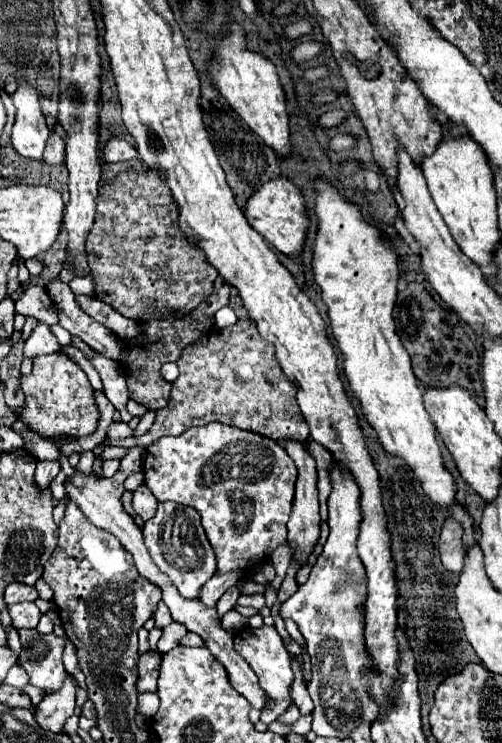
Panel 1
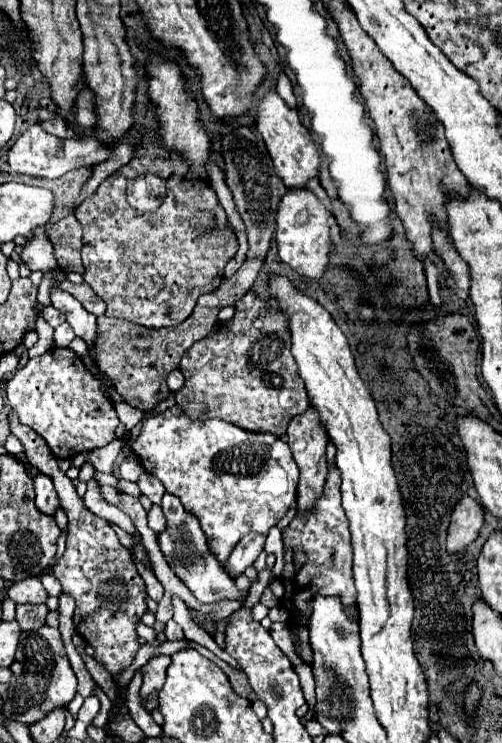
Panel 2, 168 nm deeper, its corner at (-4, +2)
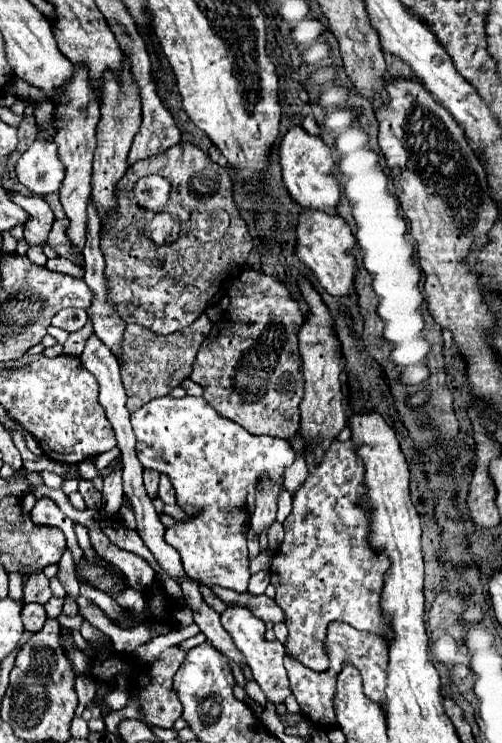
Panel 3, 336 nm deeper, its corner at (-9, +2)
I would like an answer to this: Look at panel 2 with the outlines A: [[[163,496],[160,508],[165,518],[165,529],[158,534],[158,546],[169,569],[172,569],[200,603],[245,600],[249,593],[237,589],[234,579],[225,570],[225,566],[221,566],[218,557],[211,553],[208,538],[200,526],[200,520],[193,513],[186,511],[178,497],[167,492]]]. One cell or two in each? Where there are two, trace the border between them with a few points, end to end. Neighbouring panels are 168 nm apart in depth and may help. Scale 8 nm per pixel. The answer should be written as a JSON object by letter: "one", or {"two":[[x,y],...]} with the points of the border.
{"A":"one"}

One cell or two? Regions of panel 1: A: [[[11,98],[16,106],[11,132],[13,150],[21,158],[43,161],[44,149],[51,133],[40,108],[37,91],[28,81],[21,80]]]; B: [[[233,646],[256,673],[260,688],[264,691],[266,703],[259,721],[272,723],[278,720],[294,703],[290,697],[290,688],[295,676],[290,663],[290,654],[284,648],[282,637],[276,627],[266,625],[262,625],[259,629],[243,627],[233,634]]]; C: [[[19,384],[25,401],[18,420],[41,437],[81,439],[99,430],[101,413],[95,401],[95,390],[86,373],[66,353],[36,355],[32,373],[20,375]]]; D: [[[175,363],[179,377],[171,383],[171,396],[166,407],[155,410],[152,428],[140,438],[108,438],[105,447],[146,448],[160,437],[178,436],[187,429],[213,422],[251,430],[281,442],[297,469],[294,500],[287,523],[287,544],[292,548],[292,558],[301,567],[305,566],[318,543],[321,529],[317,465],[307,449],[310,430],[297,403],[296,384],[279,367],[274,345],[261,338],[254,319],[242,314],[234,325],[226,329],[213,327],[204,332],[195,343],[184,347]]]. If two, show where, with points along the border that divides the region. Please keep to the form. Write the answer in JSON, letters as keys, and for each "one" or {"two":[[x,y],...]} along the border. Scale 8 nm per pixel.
{"A":"one","B":"one","C":"one","D":{"two":[[308,440],[297,440],[287,437],[281,442]]}}

